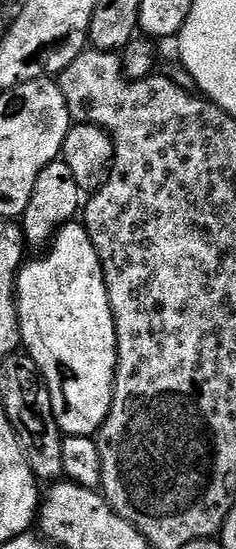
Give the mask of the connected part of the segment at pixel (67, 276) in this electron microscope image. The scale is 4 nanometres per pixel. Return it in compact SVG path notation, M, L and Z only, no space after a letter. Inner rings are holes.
M71 221L58 231L52 240L52 246L49 248L49 250L51 249L50 255L44 256L43 259L34 259L31 263L30 260L23 262L16 284L16 302L18 304L18 324L22 327L21 346L30 354L32 361L36 361L36 365L41 371L56 373L56 393L64 387L64 393L66 393L64 409L68 413L74 413L74 435L94 437L97 436L103 421L108 417L110 406L114 400L114 373L118 369L118 325L114 321L114 314L110 308L104 264L100 261L98 251L94 248L94 242L90 239L89 230L82 225L77 227L76 224L77 222Z

